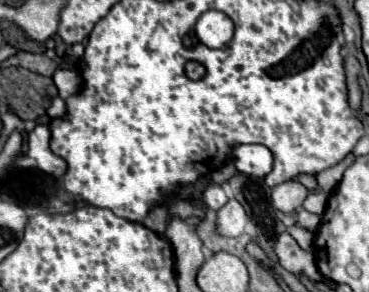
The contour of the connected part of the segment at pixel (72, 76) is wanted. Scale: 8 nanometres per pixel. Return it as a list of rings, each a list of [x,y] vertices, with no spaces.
[[[57,69],[53,75],[53,81],[63,99],[79,93],[79,89],[81,89],[81,73],[73,71],[73,69]]]

